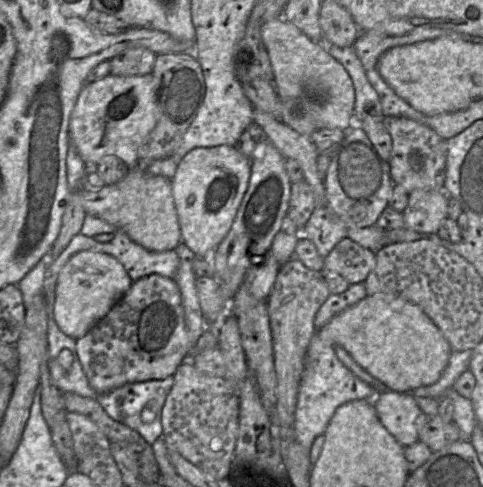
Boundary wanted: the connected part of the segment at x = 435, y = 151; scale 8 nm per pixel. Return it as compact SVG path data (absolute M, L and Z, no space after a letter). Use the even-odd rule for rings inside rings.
M387 116L381 119L392 140L392 154L388 164L394 184L401 186L407 194L416 189L443 189L447 160L446 140L430 127L408 118Z

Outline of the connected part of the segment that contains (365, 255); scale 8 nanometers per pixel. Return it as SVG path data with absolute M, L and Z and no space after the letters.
M349 238L339 241L324 258L322 274L339 275L349 284L364 283L375 268L376 253L366 249Z

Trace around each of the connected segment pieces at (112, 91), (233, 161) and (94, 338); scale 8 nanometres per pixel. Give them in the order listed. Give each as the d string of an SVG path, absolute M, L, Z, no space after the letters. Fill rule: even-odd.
M109 74L95 82L85 84L79 93L70 117L69 139L89 169L94 169L102 158L109 155L117 156L132 169L138 167L139 148L155 128L158 120L159 110L152 74L127 77Z
M235 146L194 148L181 160L172 179L181 243L206 258L228 234L248 188L251 160Z
M150 274L133 281L129 290L88 333L76 340L76 351L88 383L103 394L125 384L174 376L191 352L180 289L173 278Z

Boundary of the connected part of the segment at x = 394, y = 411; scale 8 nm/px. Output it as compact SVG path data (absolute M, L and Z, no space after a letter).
M385 390L376 395L373 404L382 425L404 447L419 440L419 433L428 416L420 409L412 393L399 393Z

